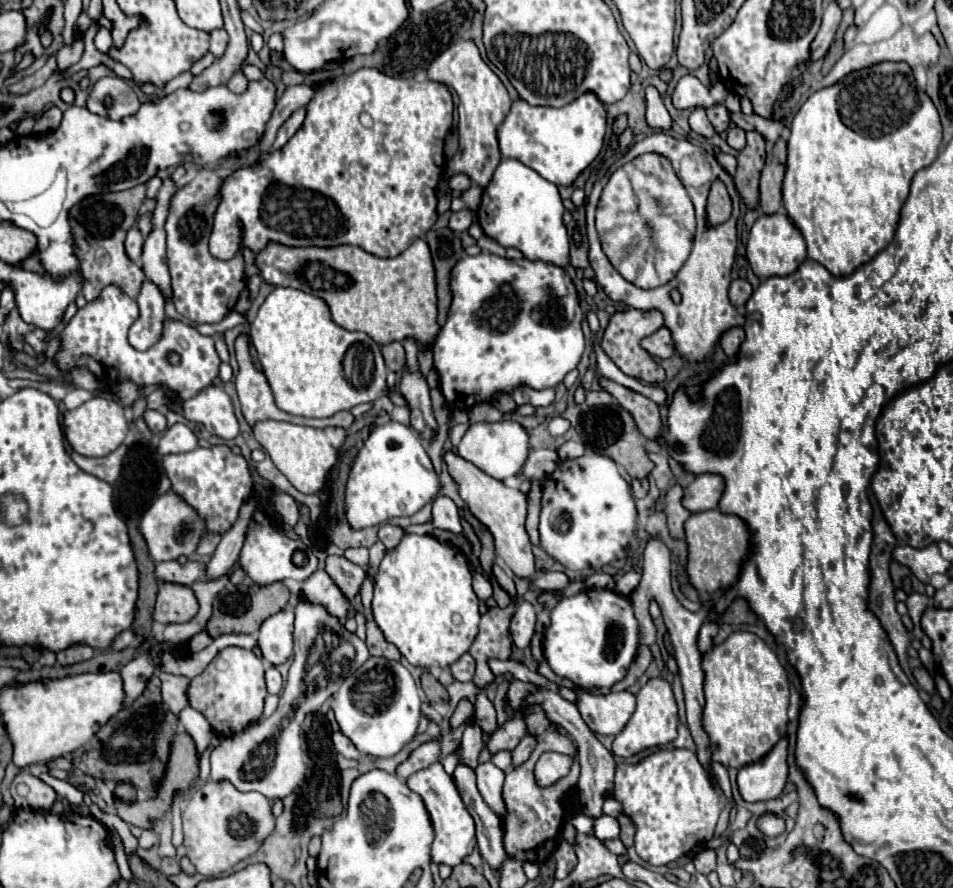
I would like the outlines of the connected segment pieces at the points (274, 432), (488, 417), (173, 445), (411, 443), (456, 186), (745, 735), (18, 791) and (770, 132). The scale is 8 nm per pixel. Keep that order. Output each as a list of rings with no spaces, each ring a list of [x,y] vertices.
[[[275,420],[259,422],[259,426],[253,426],[253,434],[259,444],[269,452],[273,464],[303,494],[319,494],[325,490],[327,478],[337,464],[337,450],[347,436],[343,428],[309,428]]]
[[[481,402],[481,404],[475,404],[471,410],[469,410],[469,420],[471,422],[497,422],[501,420],[505,414],[501,410],[497,410],[491,402]]]
[[[173,424],[159,440],[157,452],[159,454],[175,454],[175,452],[189,452],[195,448],[197,448],[195,434],[185,424]]]
[[[391,420],[371,430],[371,436],[355,458],[345,492],[347,520],[353,528],[367,528],[383,524],[393,516],[411,516],[431,502],[437,492],[439,476],[435,474],[425,448],[411,428]]]
[[[457,174],[449,180],[449,186],[451,190],[459,190],[459,192],[465,192],[469,186],[471,186],[471,178],[467,174]]]
[[[733,632],[721,644],[703,654],[703,670],[705,670],[705,710],[703,710],[703,726],[715,746],[713,762],[721,762],[731,768],[741,768],[753,762],[759,762],[785,734],[787,730],[787,710],[789,710],[789,678],[785,668],[781,666],[777,654],[755,634],[751,632]]]
[[[25,770],[13,780],[11,794],[15,798],[15,806],[25,810],[51,810],[51,806],[59,800],[57,792],[49,784]]]
[[[737,112],[737,114],[731,114],[731,120],[743,128],[743,130],[755,130],[759,132],[765,142],[775,142],[779,138],[779,134],[783,132],[785,128],[785,122],[783,120],[777,120],[777,118],[763,118],[759,114],[743,114],[743,112]]]

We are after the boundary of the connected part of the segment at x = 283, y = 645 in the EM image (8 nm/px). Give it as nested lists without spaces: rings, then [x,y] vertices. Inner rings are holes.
[[[285,608],[261,624],[257,634],[259,648],[263,658],[277,666],[285,664],[291,658],[291,630],[293,630],[293,614],[291,608]]]

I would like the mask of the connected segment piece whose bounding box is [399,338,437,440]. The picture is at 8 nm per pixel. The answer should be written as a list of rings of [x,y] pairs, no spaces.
[[[407,338],[403,342],[407,350],[407,366],[409,370],[401,374],[399,382],[399,392],[409,400],[409,410],[411,410],[411,426],[429,440],[437,432],[437,422],[431,412],[431,400],[429,400],[429,386],[425,378],[419,374],[417,368],[417,342],[413,338]]]

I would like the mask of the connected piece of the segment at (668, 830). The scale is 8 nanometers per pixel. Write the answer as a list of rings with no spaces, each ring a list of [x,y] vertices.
[[[661,748],[637,764],[619,762],[613,784],[611,796],[621,802],[623,814],[635,824],[635,850],[651,866],[665,866],[697,844],[709,842],[717,818],[727,804],[723,792],[709,782],[697,754],[691,750]]]

